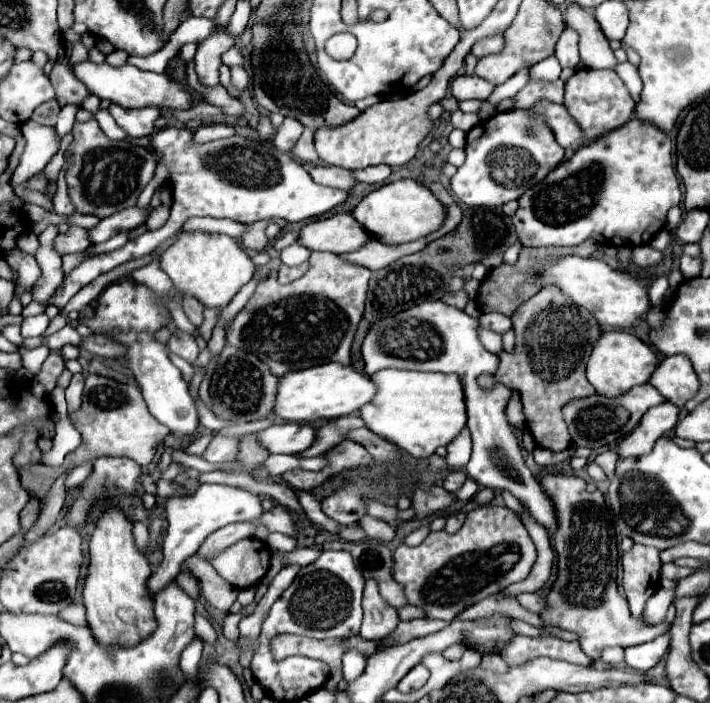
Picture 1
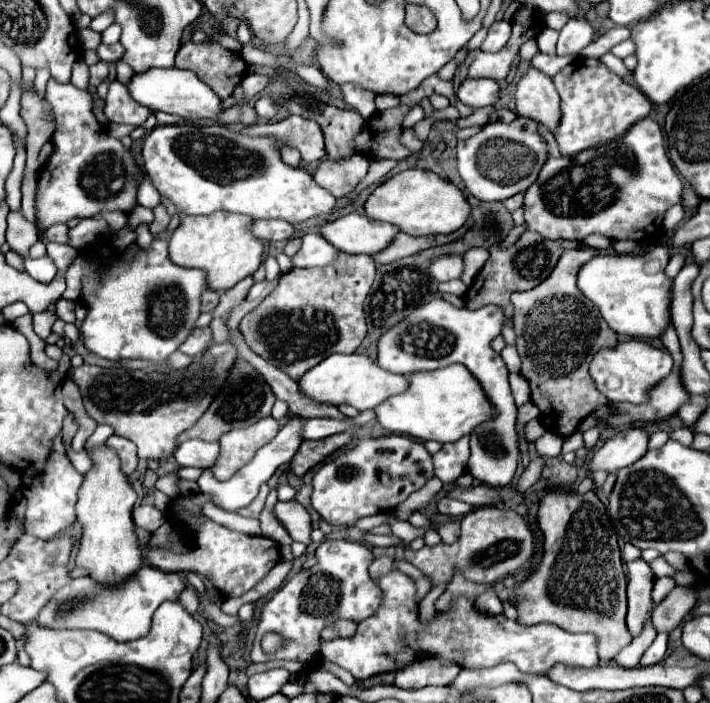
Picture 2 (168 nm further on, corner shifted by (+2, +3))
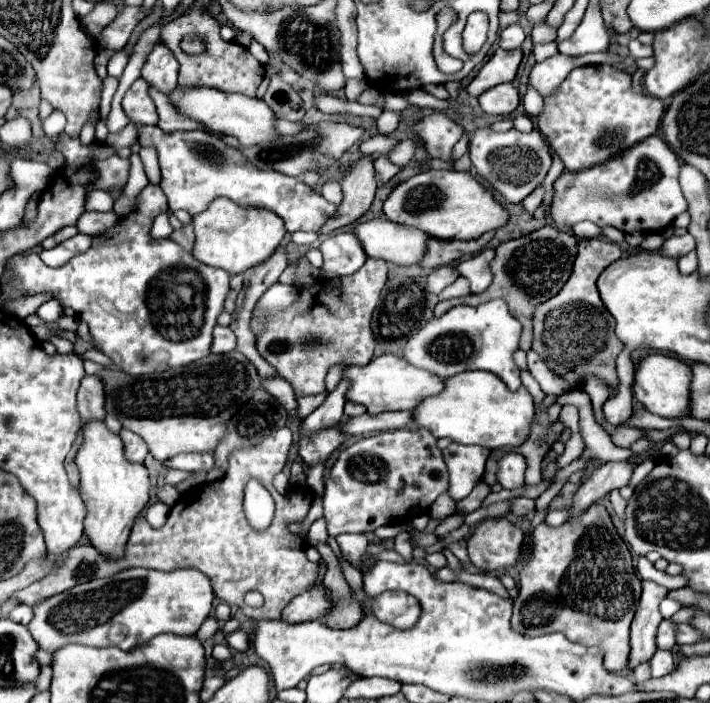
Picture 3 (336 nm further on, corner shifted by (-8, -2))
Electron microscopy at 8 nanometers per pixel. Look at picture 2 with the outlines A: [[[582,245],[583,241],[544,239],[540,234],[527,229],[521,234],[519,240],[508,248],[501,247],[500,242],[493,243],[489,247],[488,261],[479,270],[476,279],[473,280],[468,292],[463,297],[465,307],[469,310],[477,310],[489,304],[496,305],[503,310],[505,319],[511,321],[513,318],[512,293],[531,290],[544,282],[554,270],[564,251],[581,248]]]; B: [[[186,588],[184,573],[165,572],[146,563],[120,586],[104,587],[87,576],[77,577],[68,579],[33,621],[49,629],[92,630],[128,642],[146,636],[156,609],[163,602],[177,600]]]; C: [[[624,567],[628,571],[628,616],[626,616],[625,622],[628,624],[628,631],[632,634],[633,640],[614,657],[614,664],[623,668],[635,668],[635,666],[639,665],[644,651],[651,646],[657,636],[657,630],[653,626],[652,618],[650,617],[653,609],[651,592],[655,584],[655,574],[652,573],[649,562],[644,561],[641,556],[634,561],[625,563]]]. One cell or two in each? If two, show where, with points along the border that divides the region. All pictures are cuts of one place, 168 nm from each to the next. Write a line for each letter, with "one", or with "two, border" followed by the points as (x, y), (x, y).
A: one
B: one
C: two, border (649, 615), (643, 622), (642, 629), (633, 637)

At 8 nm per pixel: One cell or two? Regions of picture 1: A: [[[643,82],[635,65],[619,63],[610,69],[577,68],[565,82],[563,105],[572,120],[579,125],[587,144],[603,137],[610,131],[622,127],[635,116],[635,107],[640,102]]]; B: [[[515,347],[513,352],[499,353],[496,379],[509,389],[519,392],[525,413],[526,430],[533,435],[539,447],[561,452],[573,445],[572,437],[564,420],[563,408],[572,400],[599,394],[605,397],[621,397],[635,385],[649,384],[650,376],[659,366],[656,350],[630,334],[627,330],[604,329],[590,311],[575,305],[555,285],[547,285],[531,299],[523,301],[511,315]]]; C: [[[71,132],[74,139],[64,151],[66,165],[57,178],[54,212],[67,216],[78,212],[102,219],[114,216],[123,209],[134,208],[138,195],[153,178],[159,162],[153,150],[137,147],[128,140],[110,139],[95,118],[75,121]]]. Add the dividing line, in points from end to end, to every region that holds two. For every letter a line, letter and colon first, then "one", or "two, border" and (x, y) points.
A: two, border (613, 69), (626, 87), (629, 95), (636, 102)
B: two, border (605, 330), (592, 345), (585, 366), (587, 381), (597, 393)
C: two, border (66, 165), (64, 181), (69, 201), (75, 211)

